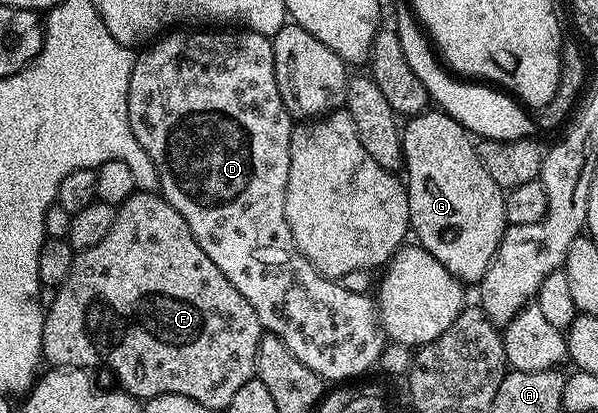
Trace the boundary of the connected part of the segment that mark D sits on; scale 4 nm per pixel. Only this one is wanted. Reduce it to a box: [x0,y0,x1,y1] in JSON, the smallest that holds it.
[128,31,386,383]

